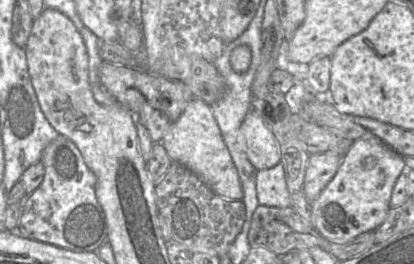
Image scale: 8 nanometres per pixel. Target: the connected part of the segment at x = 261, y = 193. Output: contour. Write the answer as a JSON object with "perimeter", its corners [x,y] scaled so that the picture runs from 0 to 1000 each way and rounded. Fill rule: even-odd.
{"perimeter":[[[681,621],[621,648],[618,739],[626,777],[671,788],[703,780],[703,735],[693,716]]]}

